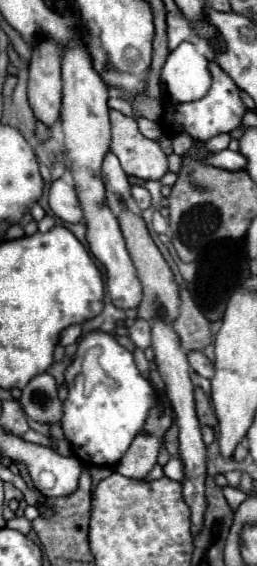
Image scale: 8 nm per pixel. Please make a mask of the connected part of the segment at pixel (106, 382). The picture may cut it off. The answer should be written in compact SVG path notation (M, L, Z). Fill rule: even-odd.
M91 331L78 343L75 359L65 369L69 395L65 399L61 429L81 463L117 465L129 449L133 437L141 433L157 395L147 379L143 379L133 363L133 355L117 343L111 333ZM119 357L119 359L115 359Z

